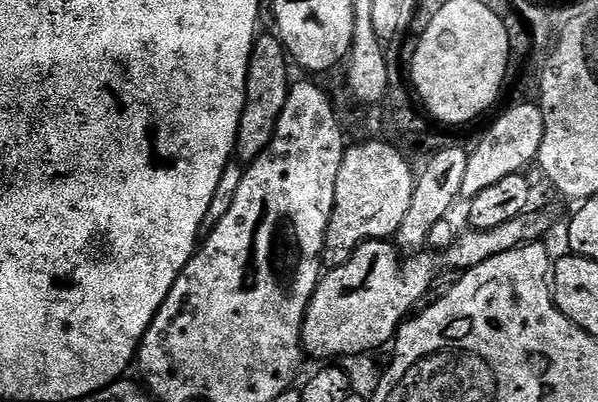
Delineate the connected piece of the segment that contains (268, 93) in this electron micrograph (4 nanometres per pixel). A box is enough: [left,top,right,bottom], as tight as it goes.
[237,32,292,163]

